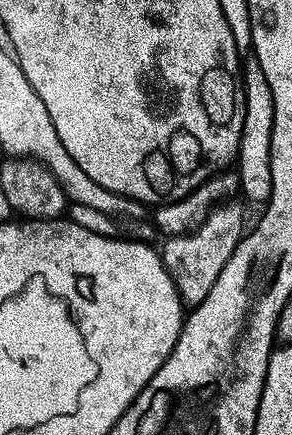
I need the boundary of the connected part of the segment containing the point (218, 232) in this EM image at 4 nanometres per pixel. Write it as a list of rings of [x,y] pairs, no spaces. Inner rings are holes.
[[[226,203],[223,207],[215,206],[206,216],[206,222],[198,224],[194,230],[169,236],[165,240],[167,243],[160,247],[162,263],[166,266],[166,271],[176,285],[178,296],[187,308],[197,307],[200,301],[204,301],[204,297],[208,297],[208,289],[216,285],[220,269],[228,265],[228,257],[232,257],[243,234],[241,205]]]

